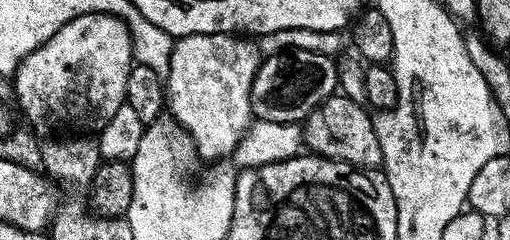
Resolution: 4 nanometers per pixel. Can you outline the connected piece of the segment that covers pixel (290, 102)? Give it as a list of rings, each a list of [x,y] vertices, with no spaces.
[[[280,51],[262,58],[261,68],[251,85],[251,105],[260,121],[300,124],[337,90],[338,64],[330,56],[314,51]]]

